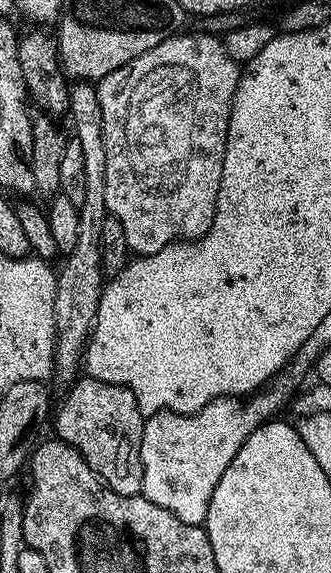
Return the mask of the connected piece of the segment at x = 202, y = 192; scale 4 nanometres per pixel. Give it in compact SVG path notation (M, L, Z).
M186 32L168 35L153 50L145 50L97 84L105 142L105 206L121 222L125 242L135 256L152 256L170 244L198 240L209 230L217 210L227 127L241 64L229 58L218 35Z

